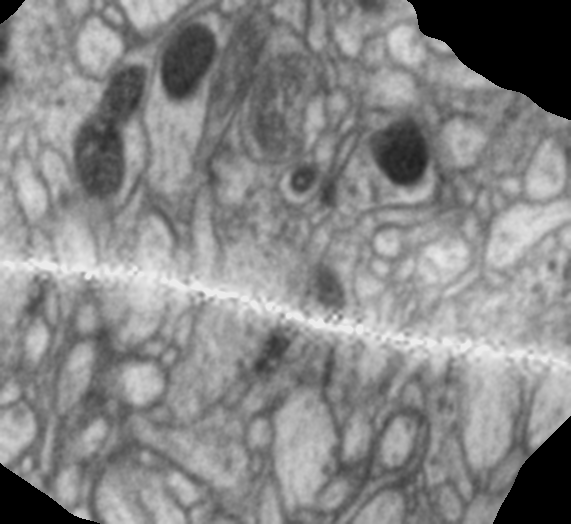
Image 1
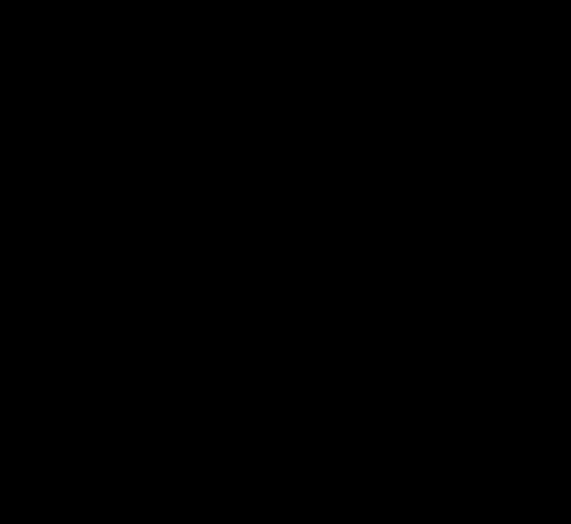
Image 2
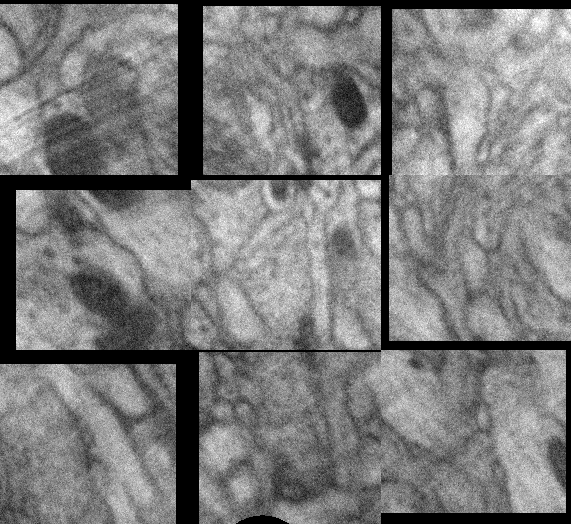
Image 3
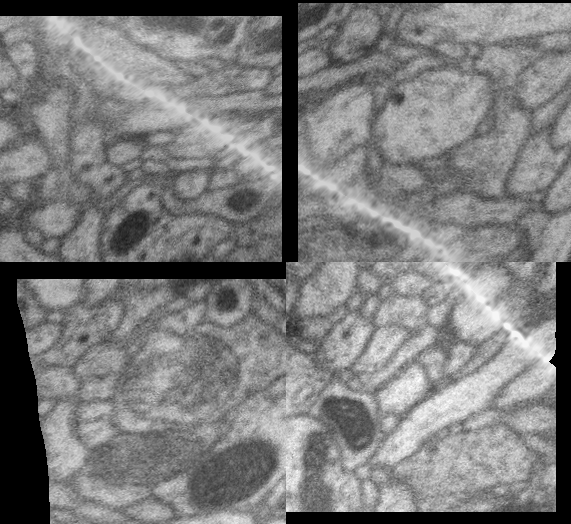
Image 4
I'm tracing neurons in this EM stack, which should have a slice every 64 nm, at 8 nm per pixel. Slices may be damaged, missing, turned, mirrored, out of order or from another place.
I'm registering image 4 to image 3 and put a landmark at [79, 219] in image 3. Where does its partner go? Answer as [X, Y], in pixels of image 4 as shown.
[284, 494]

